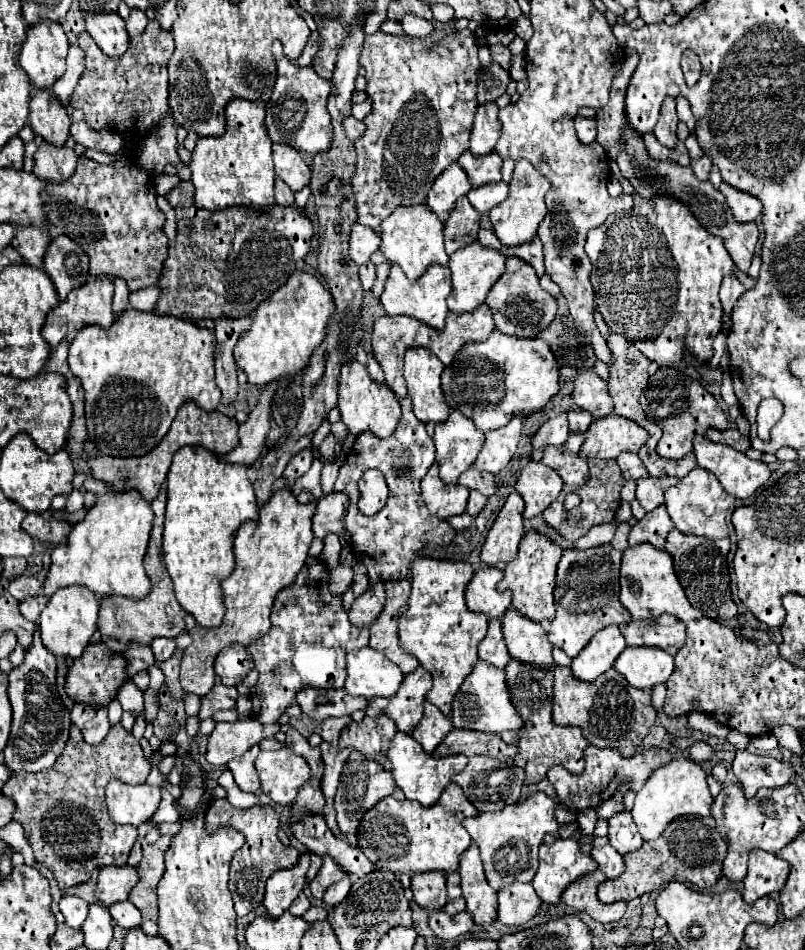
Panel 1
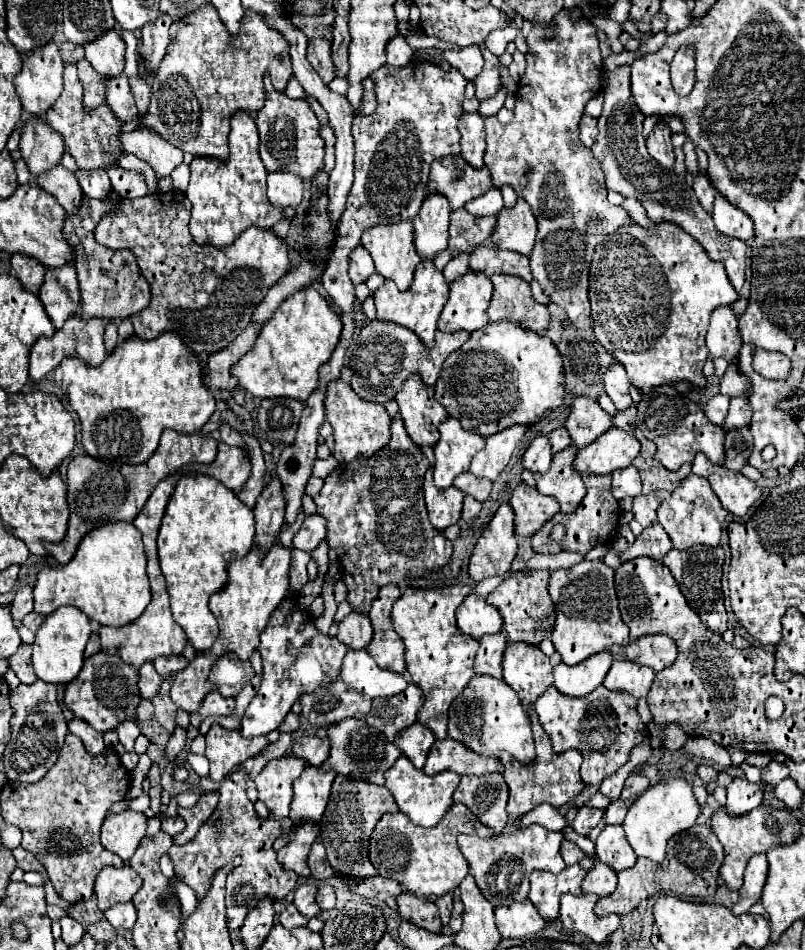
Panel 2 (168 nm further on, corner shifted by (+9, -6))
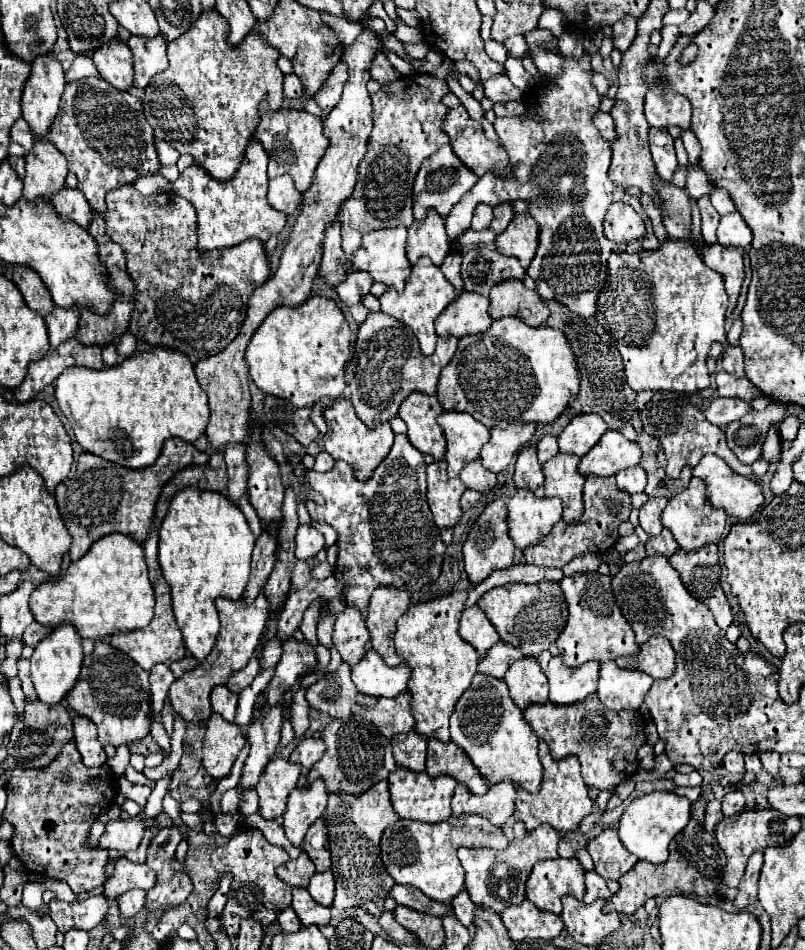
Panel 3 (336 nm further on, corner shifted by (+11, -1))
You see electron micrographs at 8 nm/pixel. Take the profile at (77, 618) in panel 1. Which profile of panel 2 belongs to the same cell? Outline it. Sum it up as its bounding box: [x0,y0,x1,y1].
[33,606,93,684]

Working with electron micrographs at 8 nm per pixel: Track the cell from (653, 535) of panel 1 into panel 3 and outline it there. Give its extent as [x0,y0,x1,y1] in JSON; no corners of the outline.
[645,529,679,557]

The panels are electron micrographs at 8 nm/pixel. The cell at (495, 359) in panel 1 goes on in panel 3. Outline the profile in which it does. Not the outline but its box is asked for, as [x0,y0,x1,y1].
[437,317,581,427]

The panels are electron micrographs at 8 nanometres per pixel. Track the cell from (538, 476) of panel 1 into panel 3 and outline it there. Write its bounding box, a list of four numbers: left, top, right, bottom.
[509,489,563,551]

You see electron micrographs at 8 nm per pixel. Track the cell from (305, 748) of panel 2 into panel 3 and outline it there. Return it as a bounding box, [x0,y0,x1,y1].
[289,737,325,775]

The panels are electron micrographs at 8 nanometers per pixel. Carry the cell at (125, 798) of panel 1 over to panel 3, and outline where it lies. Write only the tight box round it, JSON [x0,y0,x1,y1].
[99,819,143,851]

